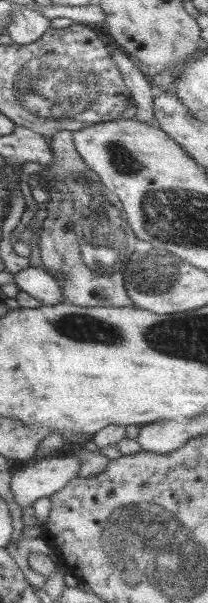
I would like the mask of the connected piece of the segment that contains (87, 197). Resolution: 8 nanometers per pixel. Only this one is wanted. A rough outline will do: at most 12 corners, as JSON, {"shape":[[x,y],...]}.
{"shape":[[70,130],[50,142],[39,242],[64,302],[135,308],[139,240]]}

